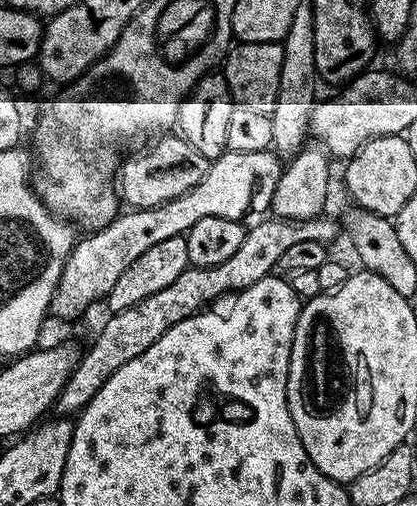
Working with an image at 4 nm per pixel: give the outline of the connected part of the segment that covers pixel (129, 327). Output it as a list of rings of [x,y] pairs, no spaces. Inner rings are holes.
[[[271,215],[256,221],[259,222],[248,228],[245,243],[241,243],[241,247],[237,247],[237,252],[230,259],[225,259],[225,263],[217,263],[213,267],[189,267],[181,271],[181,275],[177,275],[177,279],[169,283],[169,287],[149,295],[149,299],[141,299],[141,303],[125,311],[110,314],[106,318],[108,321],[100,327],[95,342],[87,350],[82,350],[77,367],[55,399],[54,412],[59,412],[56,413],[59,415],[78,414],[91,402],[93,395],[101,391],[101,387],[107,382],[109,375],[117,371],[117,367],[125,367],[129,359],[137,359],[141,351],[149,351],[149,347],[153,347],[153,343],[157,343],[157,339],[161,339],[161,335],[165,335],[169,327],[181,323],[181,319],[189,319],[195,313],[204,312],[210,306],[207,305],[210,301],[215,301],[226,293],[240,293],[243,289],[253,287],[253,283],[265,279],[278,266],[281,255],[285,255],[289,247],[308,239],[331,243],[341,233],[340,222],[331,215],[304,221],[283,221],[280,217]]]

